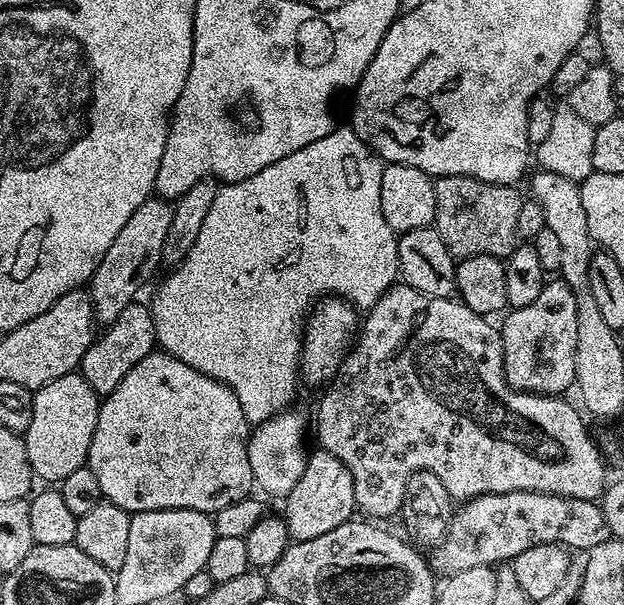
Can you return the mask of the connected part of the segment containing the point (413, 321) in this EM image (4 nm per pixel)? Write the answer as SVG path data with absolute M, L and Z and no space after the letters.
M405 284L390 286L384 292L384 296L380 296L380 300L376 300L376 304L365 311L356 335L354 349L340 364L329 385L321 391L323 394L318 402L317 445L332 456L336 456L352 474L355 484L355 504L359 511L363 510L366 513L363 515L367 519L386 520L382 518L390 518L393 514L395 517L401 511L402 502L406 499L406 482L418 470L427 470L436 475L454 500L500 492L540 492L589 502L601 499L602 492L608 485L606 462L602 459L597 444L590 439L590 434L586 431L585 420L587 419L580 413L577 405L574 407L572 403L565 402L567 400L565 397L557 394L529 394L527 390L513 390L506 383L502 335L499 327L493 326L490 322L493 321L489 317L472 312L472 308L468 308L460 300L455 300L453 297L428 296L424 292L416 292L416 288Z

